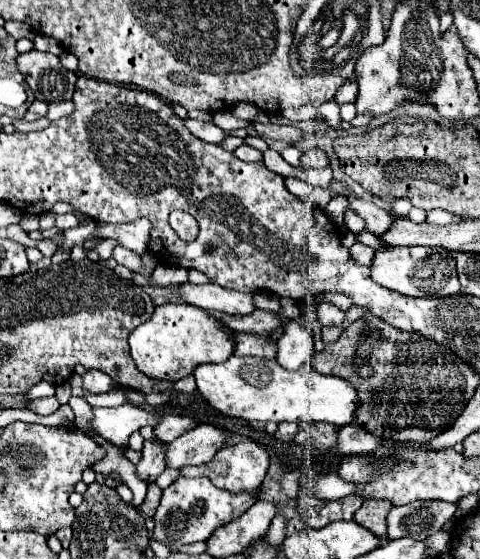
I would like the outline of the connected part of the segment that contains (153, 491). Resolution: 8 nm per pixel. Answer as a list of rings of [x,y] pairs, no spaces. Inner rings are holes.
[[[150,483],[148,485],[148,493],[146,493],[146,499],[144,503],[140,505],[142,513],[146,513],[148,517],[152,517],[160,505],[160,495],[162,495],[162,489],[156,485],[156,483]]]

